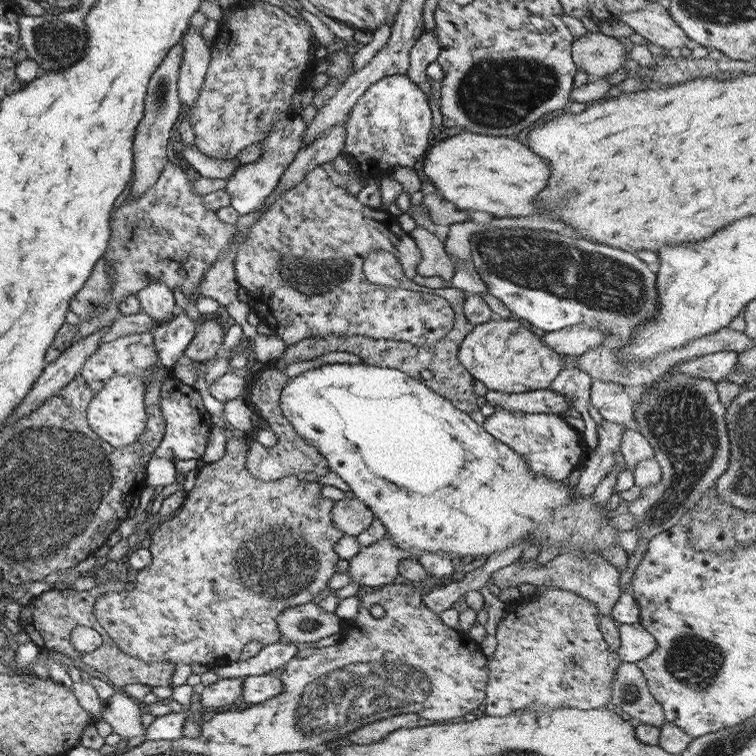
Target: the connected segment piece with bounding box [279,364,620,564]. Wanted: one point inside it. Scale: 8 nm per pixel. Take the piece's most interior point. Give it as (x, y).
(439, 482)

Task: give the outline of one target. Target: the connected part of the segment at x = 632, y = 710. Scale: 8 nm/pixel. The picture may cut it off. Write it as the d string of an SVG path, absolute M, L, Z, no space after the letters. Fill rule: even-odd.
M624 662L616 668L610 702L614 704L616 711L619 711L623 716L636 718L642 724L656 726L656 728L660 729L660 726L667 722L662 705L650 694L646 678L644 678L644 672L638 668L636 663Z

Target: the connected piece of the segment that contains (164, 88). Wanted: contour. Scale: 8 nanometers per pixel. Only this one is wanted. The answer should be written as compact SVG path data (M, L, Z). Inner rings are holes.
M180 40L166 53L164 61L158 65L158 68L150 77L144 102L144 116L142 116L142 120L136 128L133 143L134 180L132 189L128 194L128 197L132 195L132 200L138 199L138 195L142 195L144 191L158 181L160 173L164 170L164 165L169 161L166 145L171 138L170 134L172 134L172 128L174 128L176 120L180 119L180 110L182 110L177 89L180 67L182 66L182 53L184 53L184 46L182 46L182 40Z

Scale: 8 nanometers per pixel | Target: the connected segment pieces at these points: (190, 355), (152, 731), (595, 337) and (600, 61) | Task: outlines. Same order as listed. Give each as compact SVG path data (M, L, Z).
M219 319L202 320L199 324L198 335L183 353L183 360L197 364L209 365L210 360L216 357L216 352L221 347L226 331Z
M175 713L157 716L156 719L145 728L146 733L141 737L127 739L127 749L138 746L144 741L165 741L178 740L182 737L182 726L186 716L182 713Z
M580 323L575 326L547 332L540 338L541 342L560 356L581 356L586 350L608 343L608 337L600 328Z
M588 31L578 39L574 37L572 58L591 79L602 79L624 65L627 53L619 39Z

